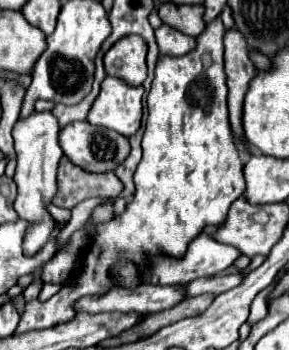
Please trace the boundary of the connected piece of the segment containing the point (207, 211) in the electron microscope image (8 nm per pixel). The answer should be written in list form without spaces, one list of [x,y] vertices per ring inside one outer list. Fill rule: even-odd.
[[[216,18],[196,36],[194,50],[184,56],[158,58],[148,94],[150,114],[142,138],[144,156],[134,174],[134,200],[118,218],[98,228],[96,240],[82,256],[74,288],[62,288],[46,302],[28,302],[16,334],[70,322],[74,318],[74,300],[84,294],[100,296],[114,286],[110,268],[120,254],[130,258],[138,270],[144,270],[146,252],[156,254],[158,250],[176,258],[184,256],[190,240],[196,238],[204,226],[220,224],[230,204],[240,198],[244,192],[244,162],[234,144],[234,134],[228,122],[222,36],[224,26],[222,20]],[[204,54],[210,56],[204,58]]]

